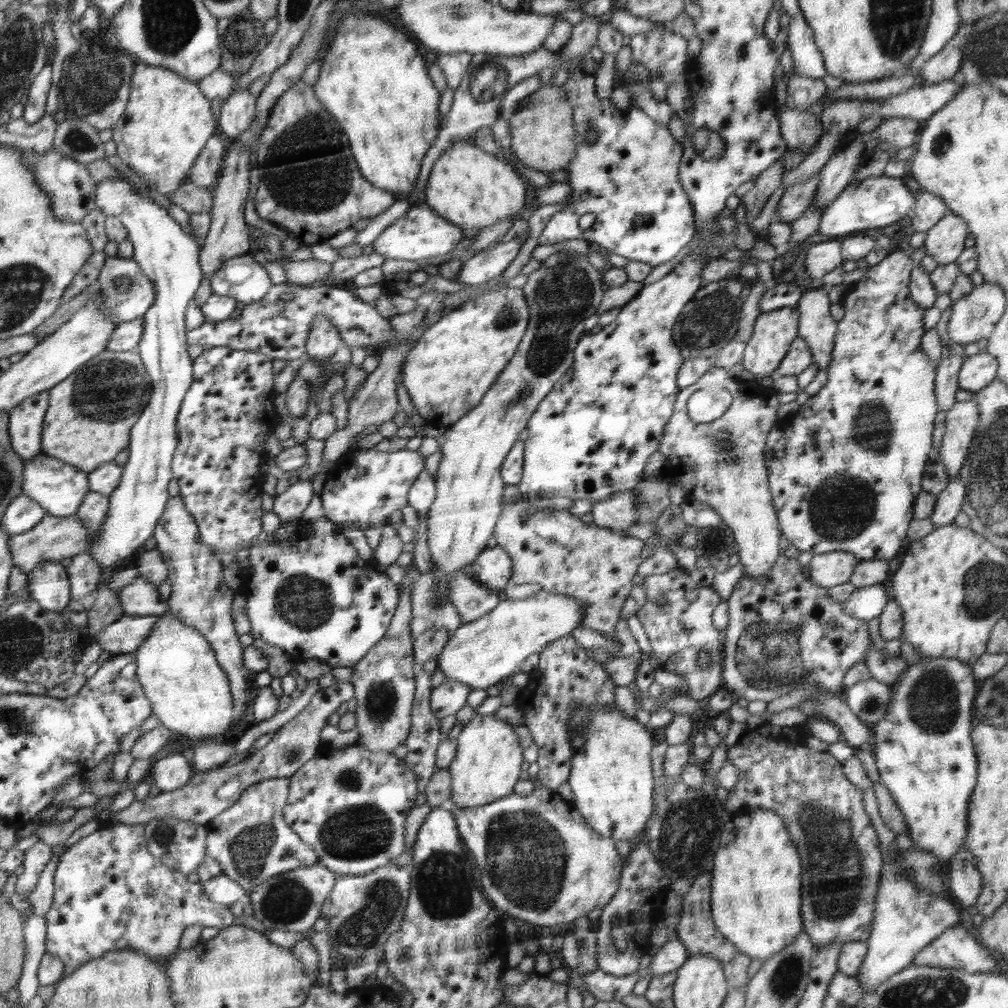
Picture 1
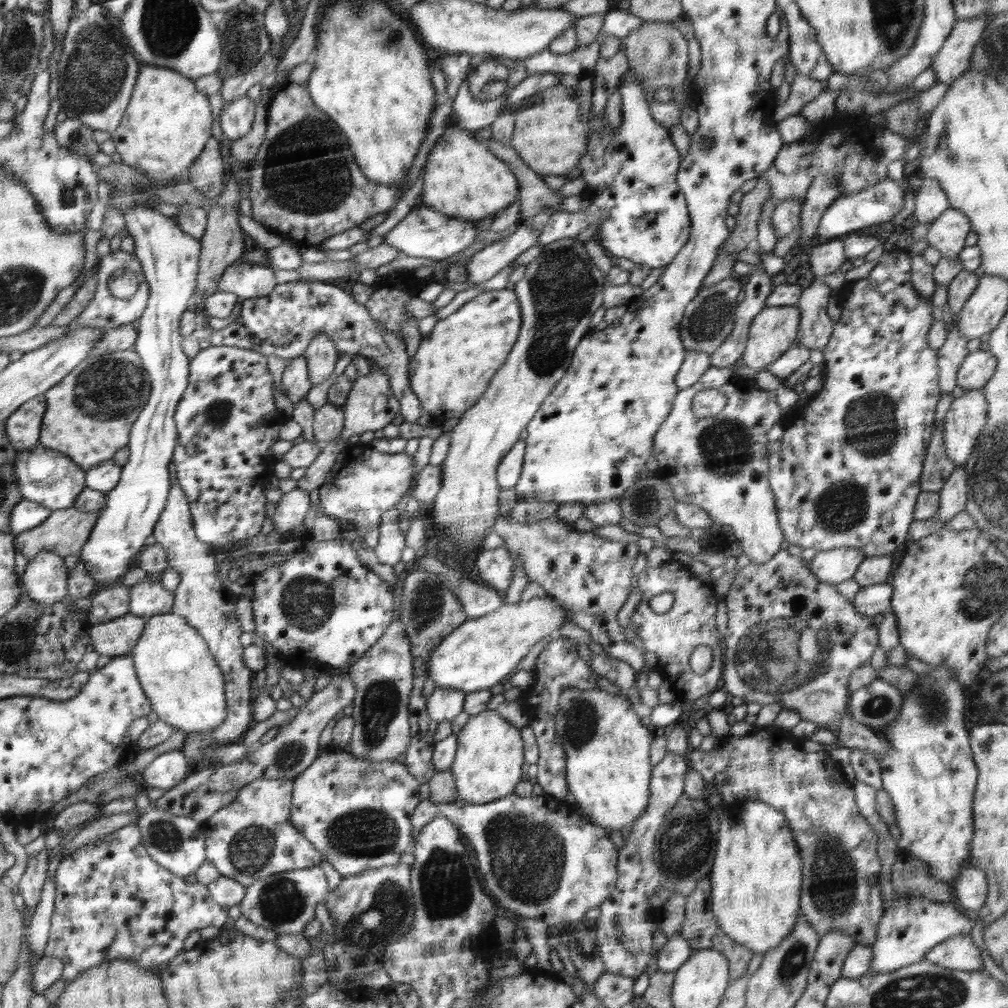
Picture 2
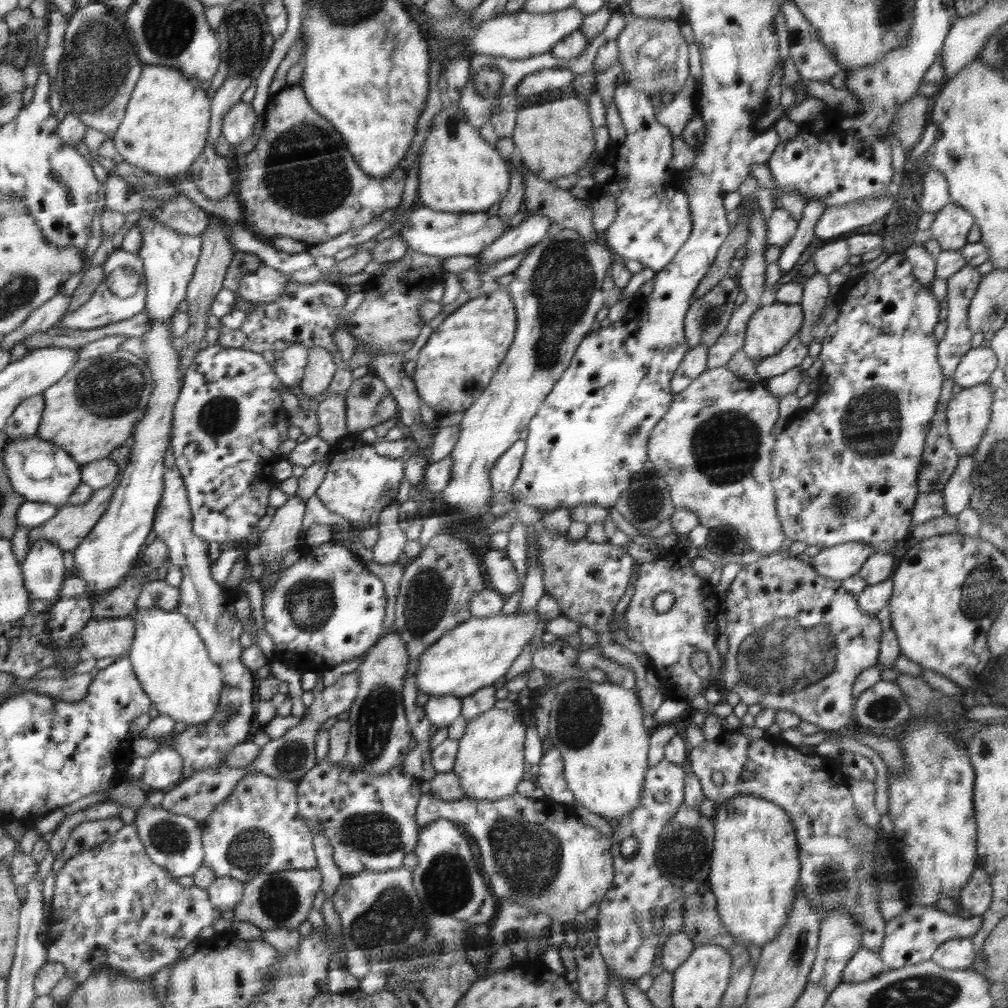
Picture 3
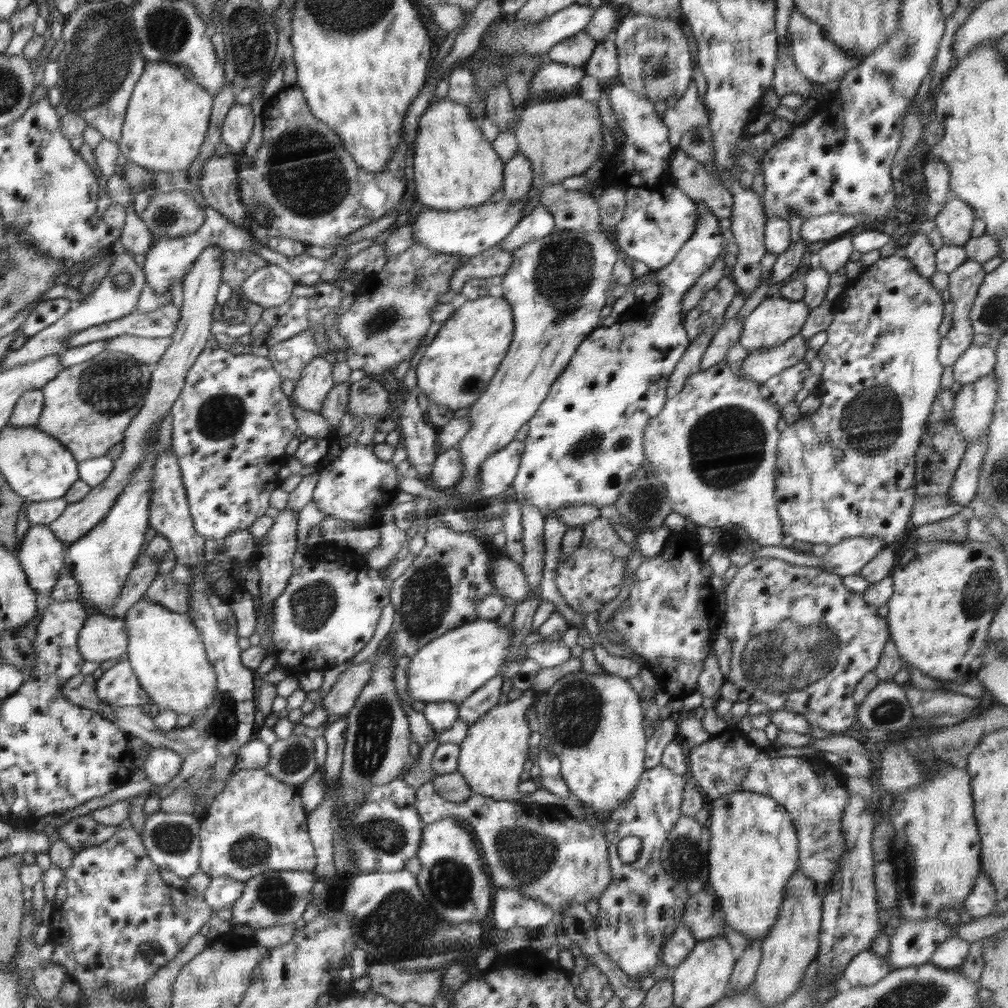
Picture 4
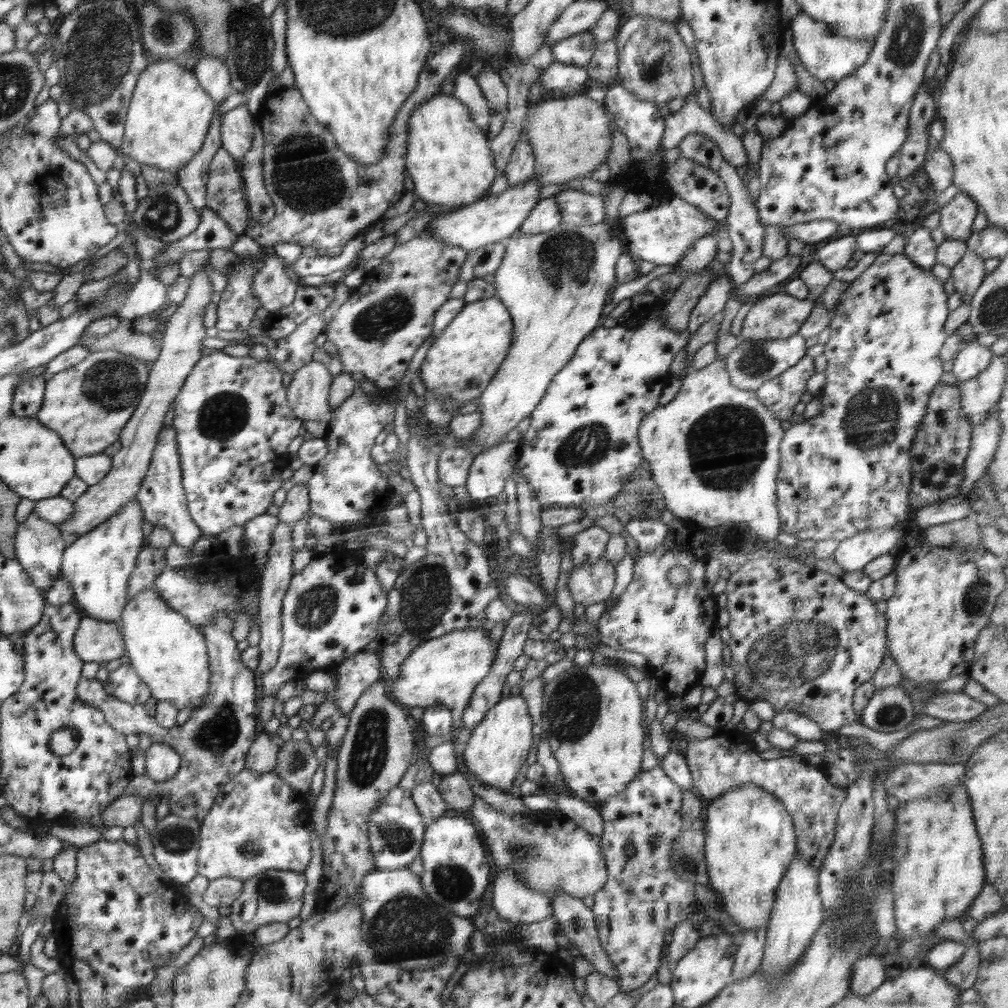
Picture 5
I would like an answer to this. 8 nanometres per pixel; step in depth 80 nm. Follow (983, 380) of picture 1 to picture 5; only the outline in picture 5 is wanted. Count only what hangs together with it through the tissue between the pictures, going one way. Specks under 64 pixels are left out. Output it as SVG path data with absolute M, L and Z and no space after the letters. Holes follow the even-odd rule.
M976 340L970 341L955 356L952 374L960 381L973 379L990 364L994 355L992 349L980 345Z

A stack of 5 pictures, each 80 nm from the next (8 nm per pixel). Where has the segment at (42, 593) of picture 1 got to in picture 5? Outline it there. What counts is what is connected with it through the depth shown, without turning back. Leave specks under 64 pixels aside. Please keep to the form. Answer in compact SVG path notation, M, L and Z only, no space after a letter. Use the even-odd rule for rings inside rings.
M31 511L26 520L20 523L17 528L15 559L21 561L22 568L25 568L39 589L49 589L56 580L61 578L62 562L68 540L57 525L42 519L34 511Z

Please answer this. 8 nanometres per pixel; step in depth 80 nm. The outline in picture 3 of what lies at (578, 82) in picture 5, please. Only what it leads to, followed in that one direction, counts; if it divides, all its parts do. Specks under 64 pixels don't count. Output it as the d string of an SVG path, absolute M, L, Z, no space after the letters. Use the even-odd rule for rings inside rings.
M541 68L535 70L532 74L525 76L520 84L516 87L517 101L522 102L524 96L528 94L538 94L544 90L554 88L564 88L572 84L576 73L567 68Z

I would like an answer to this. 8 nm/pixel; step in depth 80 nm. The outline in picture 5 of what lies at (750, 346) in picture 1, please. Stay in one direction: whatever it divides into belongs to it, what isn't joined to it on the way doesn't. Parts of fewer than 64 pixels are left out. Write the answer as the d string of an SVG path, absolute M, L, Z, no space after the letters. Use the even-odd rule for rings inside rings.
M786 292L761 295L746 314L738 338L754 342L788 338L798 332L813 307L810 299L800 300Z

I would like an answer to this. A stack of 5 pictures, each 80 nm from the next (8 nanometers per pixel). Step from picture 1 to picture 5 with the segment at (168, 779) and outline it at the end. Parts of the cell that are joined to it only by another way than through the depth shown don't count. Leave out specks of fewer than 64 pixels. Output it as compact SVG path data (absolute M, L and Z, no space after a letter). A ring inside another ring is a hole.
M152 744L145 753L146 774L156 783L177 774L182 758L177 750L166 744Z

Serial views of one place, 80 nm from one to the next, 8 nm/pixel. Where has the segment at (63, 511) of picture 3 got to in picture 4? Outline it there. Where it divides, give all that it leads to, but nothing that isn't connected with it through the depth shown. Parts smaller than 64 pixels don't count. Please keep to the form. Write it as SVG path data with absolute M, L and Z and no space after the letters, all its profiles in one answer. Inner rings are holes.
M214 244L202 252L202 255L194 262L191 270L187 272L184 279L183 290L178 298L179 314L176 320L177 325L171 334L172 342L162 355L162 358L155 363L155 369L152 374L148 394L146 394L144 404L140 407L137 415L125 432L123 440L123 451L120 456L114 460L114 468L109 474L109 478L98 486L91 487L90 492L84 498L75 503L69 503L65 512L59 516L53 523L48 526L55 532L55 535L62 540L63 544L70 546L77 542L78 539L84 538L89 531L92 531L102 519L112 510L115 503L122 495L122 492L131 483L131 478L135 470L151 450L149 445L149 434L151 428L161 424L165 414L169 414L173 404L181 395L185 384L185 379L194 363L197 362L198 356L207 347L206 342L211 336L212 312L217 303L218 287L221 286L222 278L222 252L225 245Z

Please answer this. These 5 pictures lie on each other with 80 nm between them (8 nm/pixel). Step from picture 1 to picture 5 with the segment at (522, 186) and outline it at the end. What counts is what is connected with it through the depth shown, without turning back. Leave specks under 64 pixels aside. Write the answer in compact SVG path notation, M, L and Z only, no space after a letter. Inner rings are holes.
M438 92L432 98L422 101L412 109L410 116L410 176L414 181L412 192L415 198L446 206L466 206L483 199L498 177L489 142L487 135L472 121L469 108L452 94Z

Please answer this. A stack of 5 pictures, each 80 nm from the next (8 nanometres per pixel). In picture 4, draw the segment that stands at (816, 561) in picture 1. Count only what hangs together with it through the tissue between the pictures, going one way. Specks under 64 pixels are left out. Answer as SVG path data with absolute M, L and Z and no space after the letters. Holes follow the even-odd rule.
M857 536L842 540L841 543L832 545L824 556L820 556L824 562L822 570L841 577L859 574L864 565L868 564L884 548L887 548L887 544L883 538L878 537Z

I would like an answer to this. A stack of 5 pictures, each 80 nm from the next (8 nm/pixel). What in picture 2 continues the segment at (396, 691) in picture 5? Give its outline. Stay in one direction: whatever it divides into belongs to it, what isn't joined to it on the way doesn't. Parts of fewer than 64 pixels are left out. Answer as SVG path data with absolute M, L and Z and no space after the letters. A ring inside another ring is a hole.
M547 596L516 604L503 603L480 619L467 619L434 649L426 664L428 679L434 681L435 688L457 688L466 694L490 689L507 675L516 672L520 661L542 638L556 638L556 632L570 622L566 612L561 602Z

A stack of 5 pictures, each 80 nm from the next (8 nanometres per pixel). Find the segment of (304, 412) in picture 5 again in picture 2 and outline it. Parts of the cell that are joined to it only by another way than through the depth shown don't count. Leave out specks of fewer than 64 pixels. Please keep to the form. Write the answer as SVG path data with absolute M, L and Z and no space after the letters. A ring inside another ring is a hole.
M321 332L302 355L307 360L309 382L312 386L318 386L332 376L340 353L334 346L333 340L330 340L329 334Z

